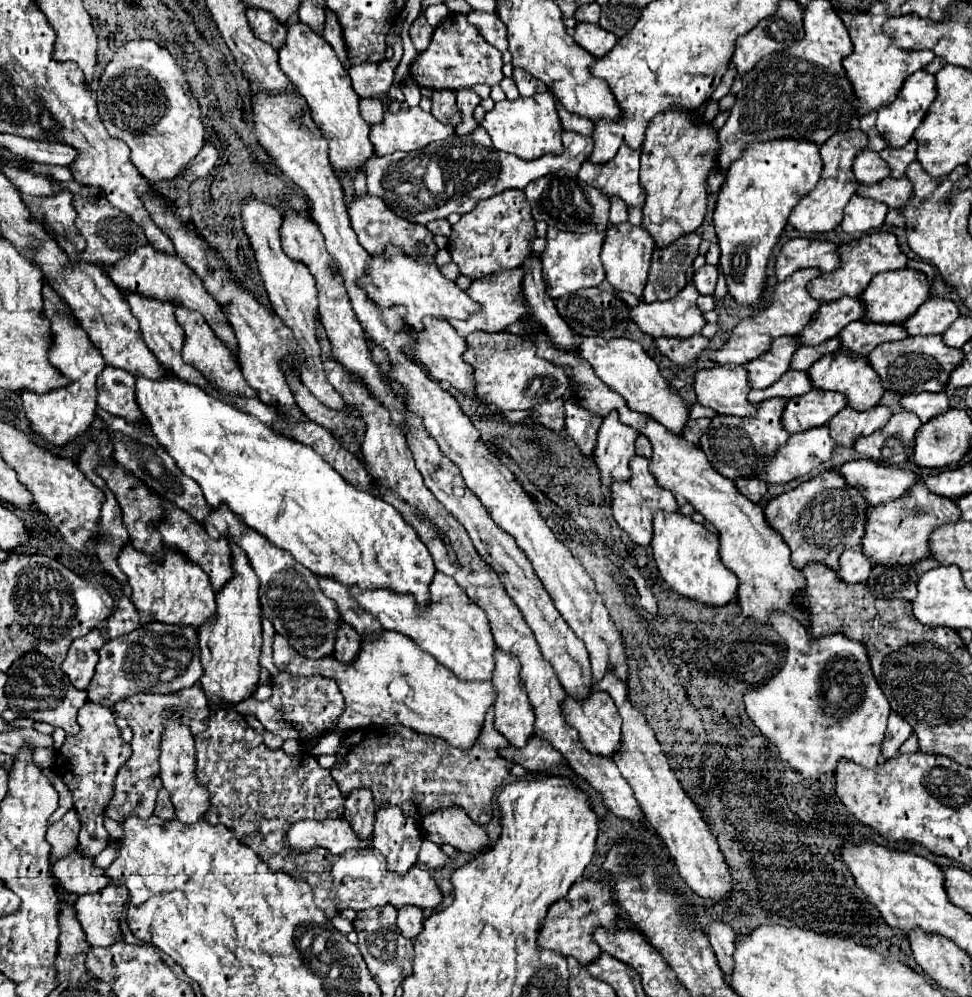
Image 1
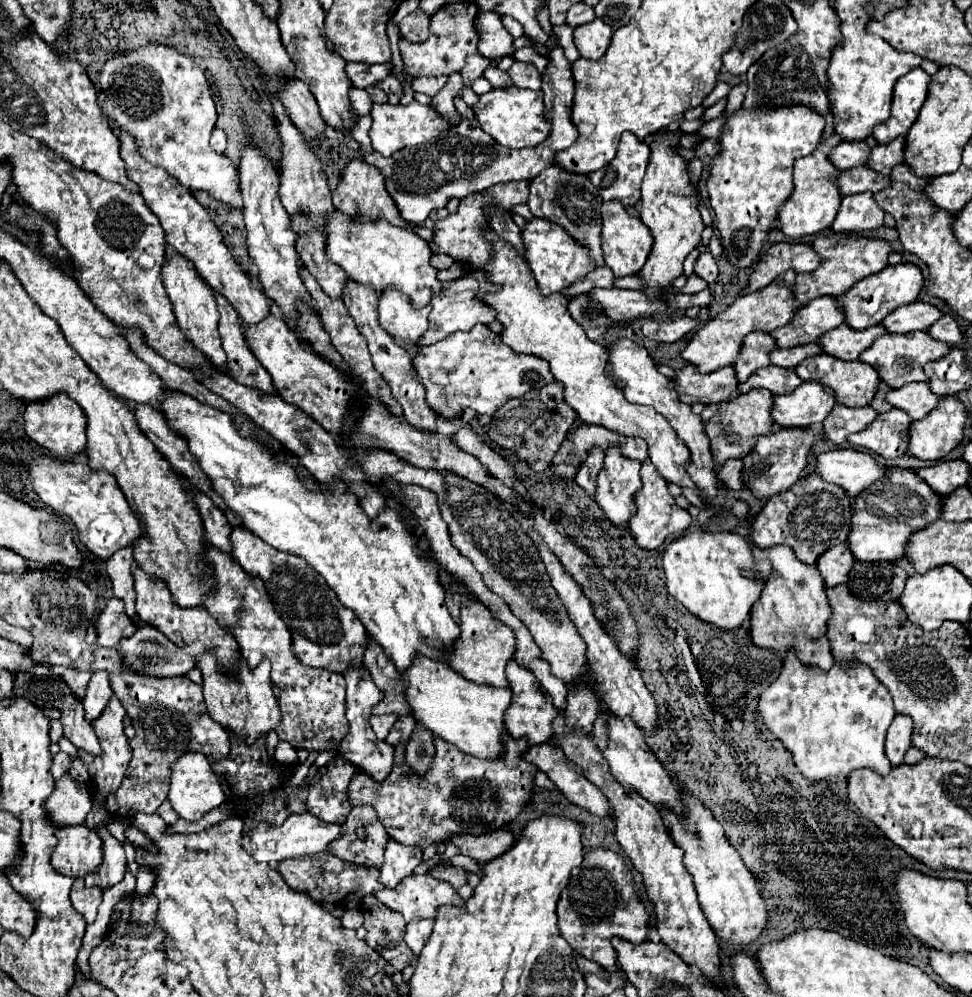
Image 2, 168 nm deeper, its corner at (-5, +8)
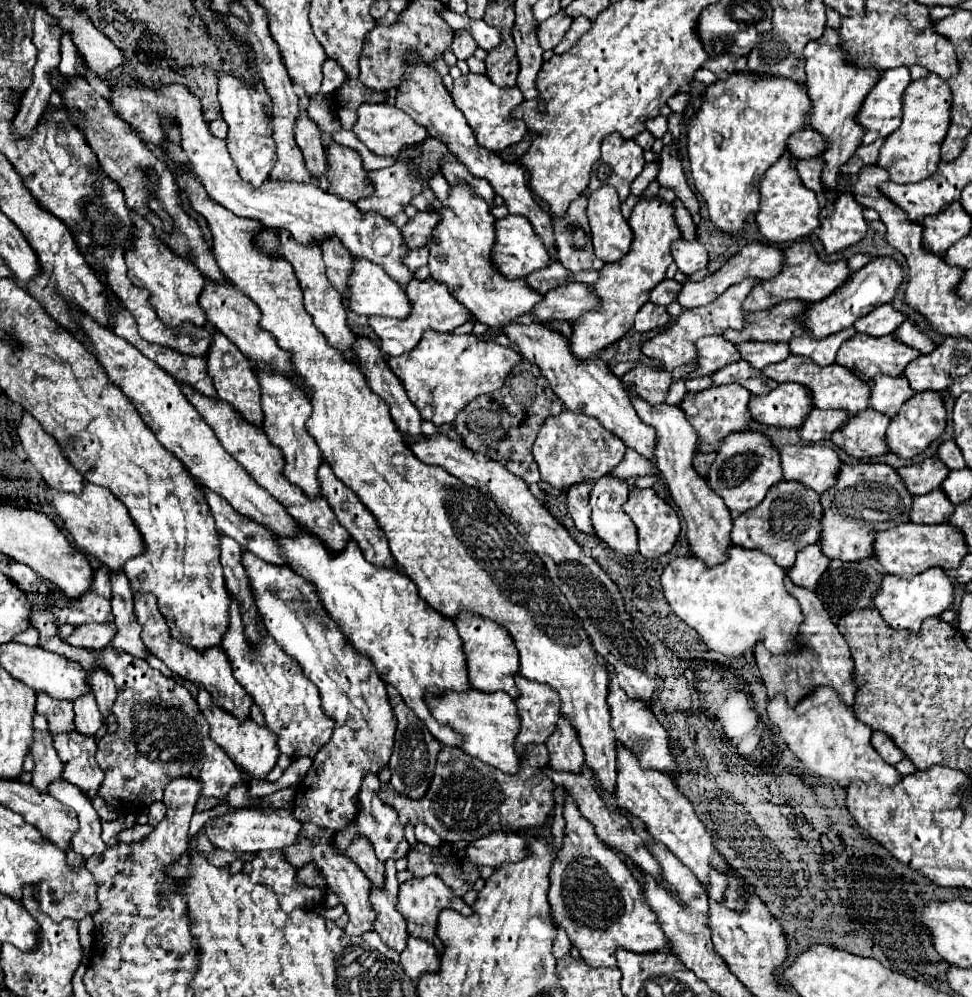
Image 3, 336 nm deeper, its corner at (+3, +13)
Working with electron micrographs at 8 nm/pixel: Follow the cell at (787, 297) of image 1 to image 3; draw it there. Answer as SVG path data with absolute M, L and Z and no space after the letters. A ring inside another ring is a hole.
M743 279L741 283L729 287L719 299L715 299L713 303L705 305L705 307L697 307L697 309L687 309L685 313L681 313L663 333L659 333L657 337L653 337L651 341L643 343L643 353L655 361L661 361L661 367L667 371L673 371L675 367L681 365L691 365L697 359L697 351L695 351L695 343L697 339L705 337L705 335L719 335L725 329L741 329L747 325L747 311L743 311L743 301L747 299L747 295L751 293L751 289L759 283L759 279Z

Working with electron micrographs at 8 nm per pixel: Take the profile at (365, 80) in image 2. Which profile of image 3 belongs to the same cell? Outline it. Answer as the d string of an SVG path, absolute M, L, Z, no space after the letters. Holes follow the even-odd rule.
M327 59L323 63L323 85L321 85L321 91L323 93L333 93L337 91L343 83L347 81L347 77L343 75L343 69L337 67L337 63L333 59Z

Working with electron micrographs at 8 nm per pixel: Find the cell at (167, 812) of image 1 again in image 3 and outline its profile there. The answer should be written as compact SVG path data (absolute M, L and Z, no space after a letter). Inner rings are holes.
M155 801L149 805L149 823L155 827L161 823L161 819L165 817L165 805L163 801Z

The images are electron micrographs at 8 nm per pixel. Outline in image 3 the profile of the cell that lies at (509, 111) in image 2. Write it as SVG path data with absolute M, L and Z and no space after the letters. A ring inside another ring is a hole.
M469 73L469 75L461 75L459 79L455 79L451 97L453 97L457 109L465 115L471 129L475 131L477 143L493 153L499 153L501 149L517 145L529 133L525 121L519 121L519 119L515 121L511 117L515 107L519 107L525 101L519 87L497 87L495 83L491 83L487 79L487 75Z

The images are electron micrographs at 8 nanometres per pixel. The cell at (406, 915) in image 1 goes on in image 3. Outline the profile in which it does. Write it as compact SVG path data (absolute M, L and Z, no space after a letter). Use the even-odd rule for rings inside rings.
M409 935L407 937L407 947L401 953L401 967L403 967L403 971L413 981L417 981L419 975L423 975L423 973L437 971L439 969L439 957L437 957L435 951L437 949L431 943L427 943L425 939Z

